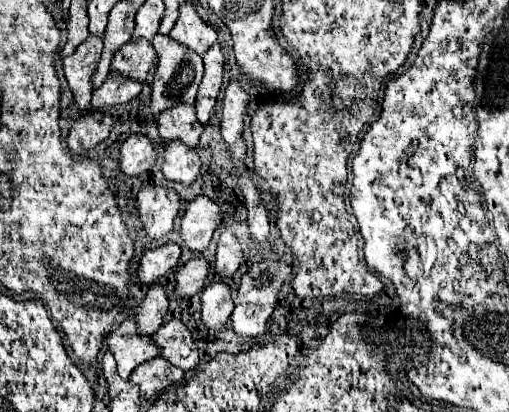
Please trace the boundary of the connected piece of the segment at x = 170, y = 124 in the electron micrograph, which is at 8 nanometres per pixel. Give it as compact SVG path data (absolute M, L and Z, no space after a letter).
M178 103L158 115L158 131L164 143L170 139L180 139L188 147L196 147L204 125L196 119L194 105Z

